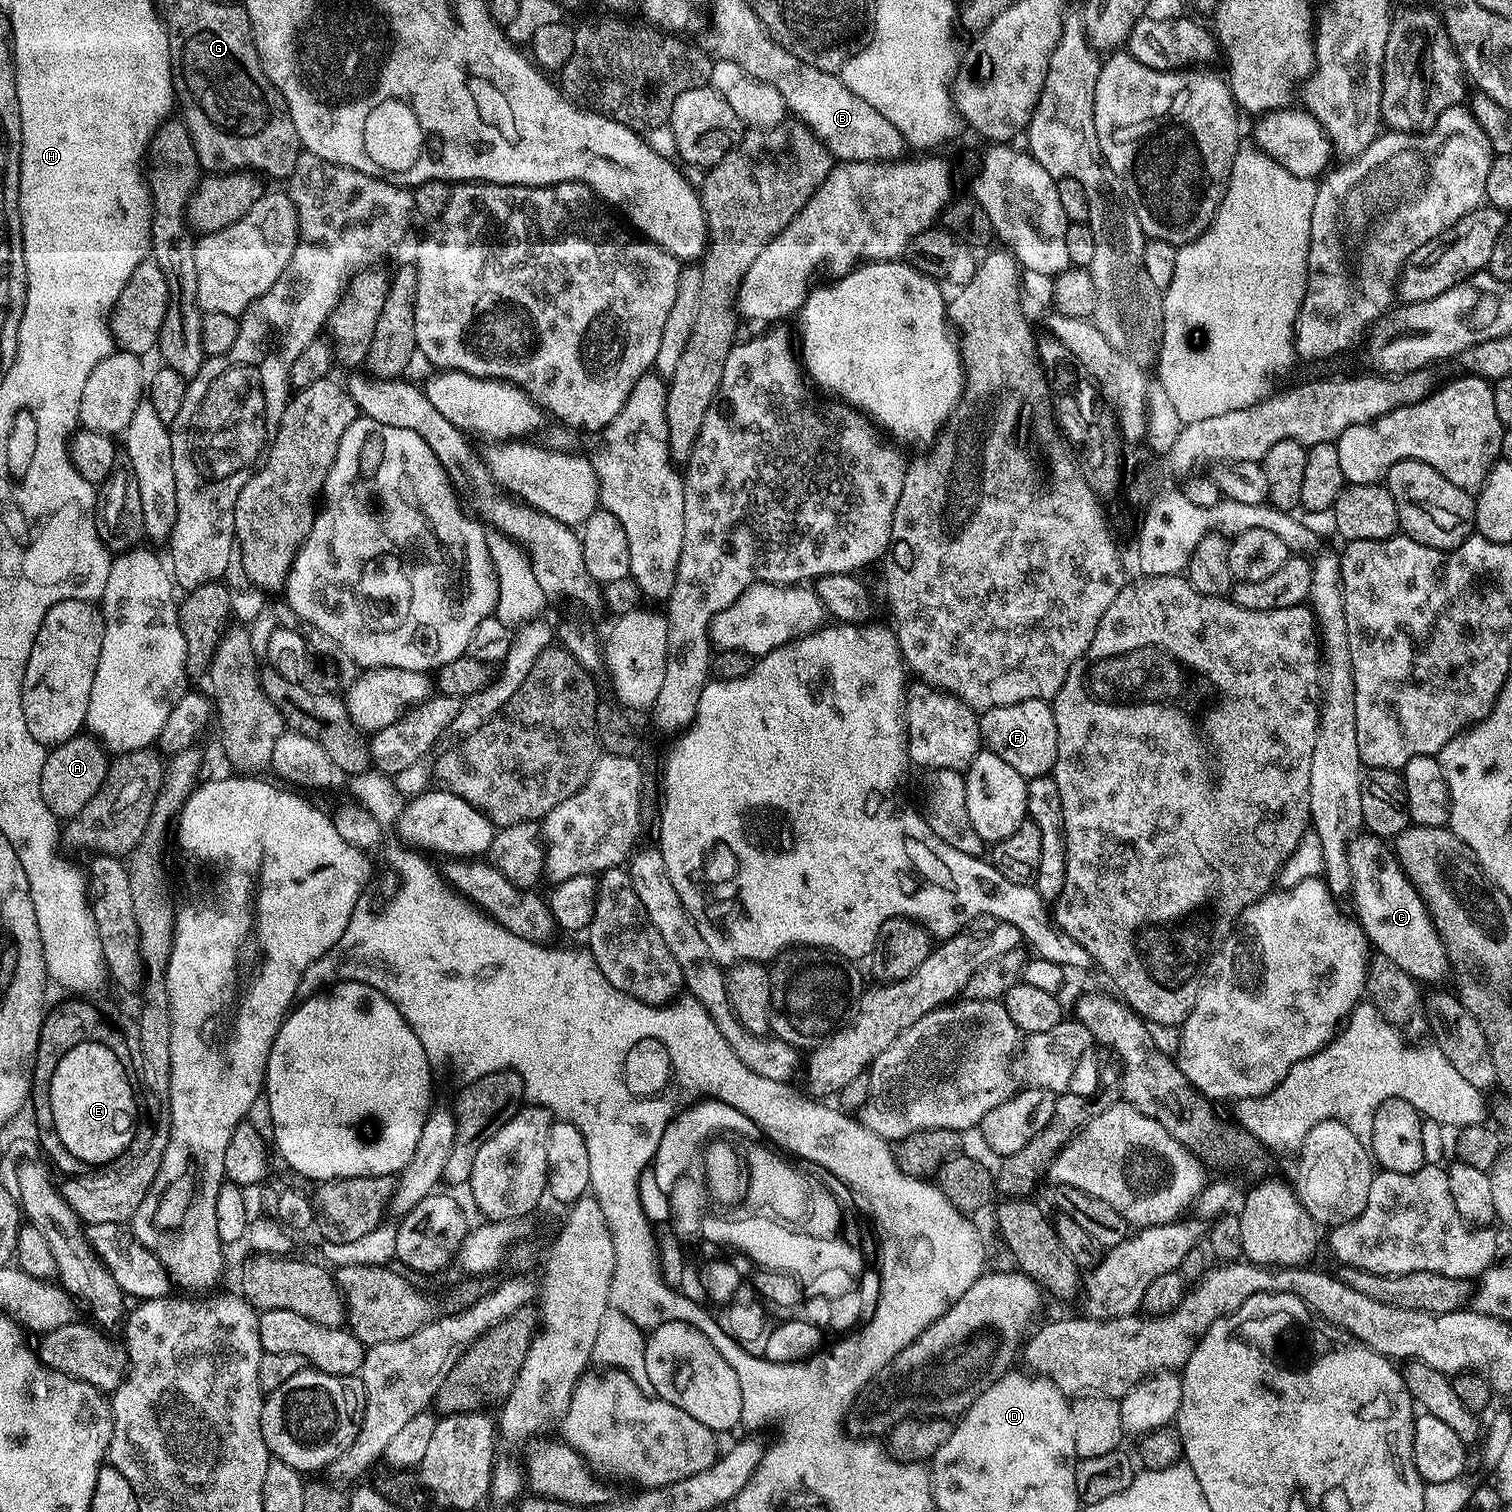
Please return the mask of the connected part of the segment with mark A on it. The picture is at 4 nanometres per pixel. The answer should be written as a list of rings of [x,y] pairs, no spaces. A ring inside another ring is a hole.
[[[81,734],[55,745],[45,755],[42,766],[42,802],[46,802],[57,820],[71,820],[82,810],[82,806],[86,806],[86,802],[90,802],[90,798],[94,798],[94,794],[98,794],[98,786],[102,786],[106,778],[109,763],[110,756],[104,745],[91,735]]]

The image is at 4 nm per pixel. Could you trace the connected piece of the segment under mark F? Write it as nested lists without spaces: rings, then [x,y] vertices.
[[[1027,700],[1010,706],[998,706],[997,708],[991,708],[989,712],[979,713],[978,719],[983,747],[989,752],[998,754],[998,758],[1002,758],[1002,762],[1014,766],[1014,770],[1018,770],[1018,774],[1022,774],[1025,780],[1033,780],[1051,773],[1052,767],[1056,765],[1056,759],[1058,758],[1058,726],[1054,722],[1052,705],[1049,701]]]

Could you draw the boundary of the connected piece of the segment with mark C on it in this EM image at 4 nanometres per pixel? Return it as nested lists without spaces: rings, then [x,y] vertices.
[[[1366,832],[1349,840],[1346,852],[1352,880],[1350,894],[1354,896],[1357,923],[1379,955],[1390,958],[1418,982],[1434,982],[1445,974],[1449,953],[1436,932],[1424,900],[1409,882],[1395,853],[1385,844],[1381,837]]]

